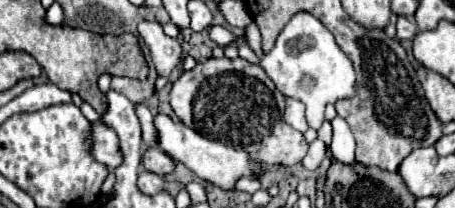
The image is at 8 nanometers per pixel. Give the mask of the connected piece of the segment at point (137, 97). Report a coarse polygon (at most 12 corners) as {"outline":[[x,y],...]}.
{"outline":[[149,56],[145,81],[113,77],[111,89],[133,103],[143,103],[155,93],[157,72]]}

